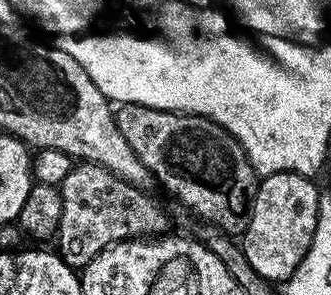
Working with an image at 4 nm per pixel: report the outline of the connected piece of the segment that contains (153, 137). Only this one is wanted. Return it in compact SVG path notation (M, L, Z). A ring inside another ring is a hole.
M140 104L122 105L115 112L115 121L125 142L129 142L137 158L141 158L143 165L151 170L156 185L160 184L169 195L176 196L185 207L192 208L203 222L210 222L228 234L244 232L251 217L251 202L259 188L260 177L243 147L226 130L203 116L162 112L156 108L143 108Z

